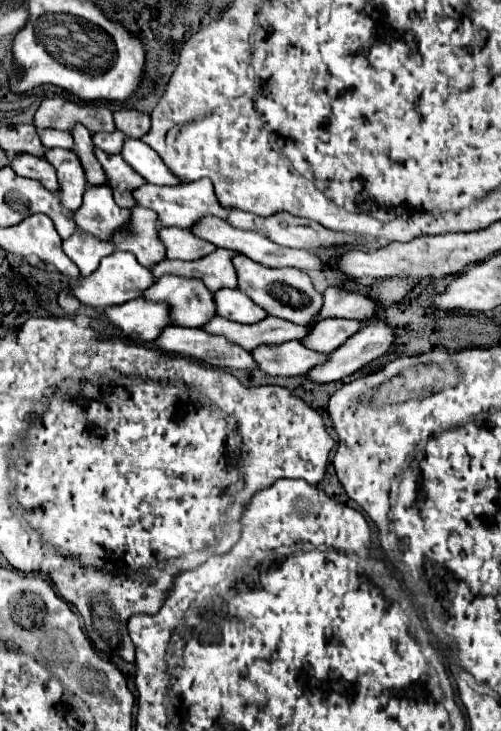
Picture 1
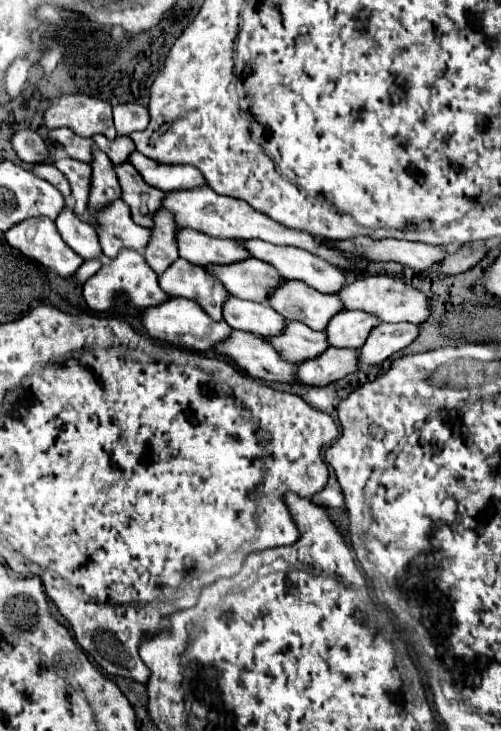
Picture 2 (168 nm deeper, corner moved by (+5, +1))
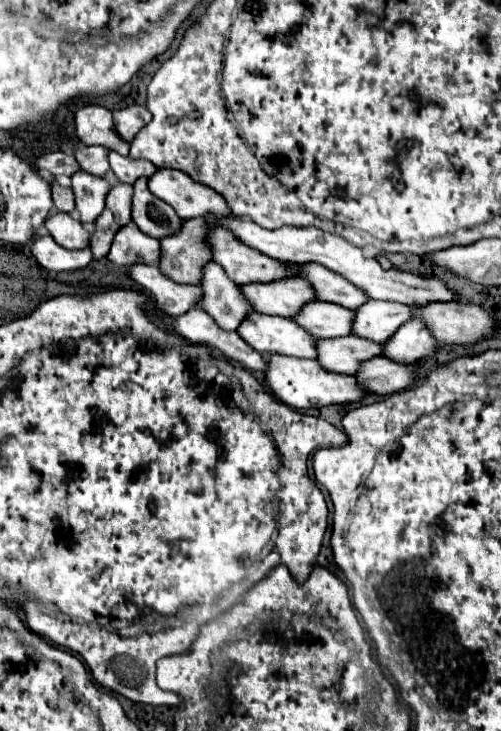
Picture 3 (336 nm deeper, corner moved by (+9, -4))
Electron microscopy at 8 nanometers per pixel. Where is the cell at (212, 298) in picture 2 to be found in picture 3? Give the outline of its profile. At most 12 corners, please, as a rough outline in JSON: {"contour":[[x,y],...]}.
{"contour":[[217,263],[201,269],[197,301],[221,329],[235,331],[249,301]]}

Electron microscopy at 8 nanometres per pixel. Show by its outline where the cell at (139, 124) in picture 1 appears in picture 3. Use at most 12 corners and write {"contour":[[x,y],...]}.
{"contour":[[141,105],[113,111],[113,125],[133,141],[151,115]]}

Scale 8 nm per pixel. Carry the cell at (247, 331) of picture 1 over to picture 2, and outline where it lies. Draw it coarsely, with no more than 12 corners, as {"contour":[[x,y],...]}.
{"contour":[[287,322],[285,336],[269,342],[293,362],[329,348],[325,332]]}

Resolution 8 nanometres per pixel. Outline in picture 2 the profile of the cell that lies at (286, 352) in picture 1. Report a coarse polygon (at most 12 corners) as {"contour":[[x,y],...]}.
{"contour":[[329,348],[299,364],[299,380],[327,386],[361,370],[359,350]]}

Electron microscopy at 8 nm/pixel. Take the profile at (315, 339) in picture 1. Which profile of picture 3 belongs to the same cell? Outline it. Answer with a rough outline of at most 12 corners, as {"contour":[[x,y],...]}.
{"contour":[[369,299],[355,309],[353,335],[383,343],[411,307]]}

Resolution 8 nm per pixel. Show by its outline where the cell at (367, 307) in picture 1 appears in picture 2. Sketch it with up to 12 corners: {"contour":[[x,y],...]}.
{"contour":[[391,276],[357,278],[339,292],[347,310],[423,324],[429,298]]}

